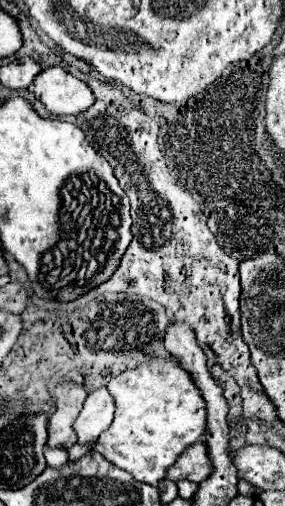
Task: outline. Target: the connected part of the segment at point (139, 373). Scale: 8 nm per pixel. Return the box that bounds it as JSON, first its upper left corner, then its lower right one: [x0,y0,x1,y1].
[96,357,206,485]

